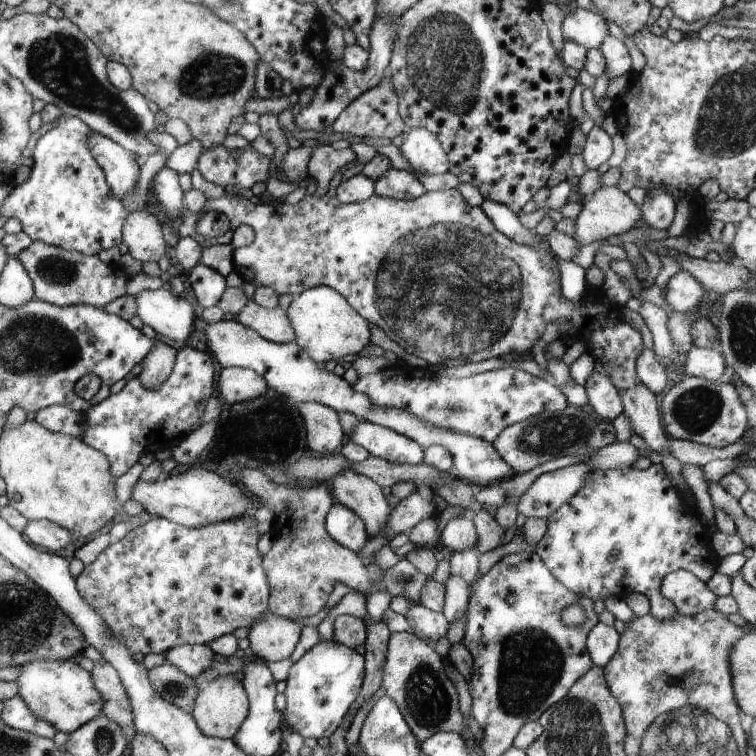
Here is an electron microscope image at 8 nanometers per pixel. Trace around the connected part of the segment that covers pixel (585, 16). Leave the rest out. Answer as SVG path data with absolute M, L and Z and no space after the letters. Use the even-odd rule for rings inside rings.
M571 8L561 24L564 39L576 41L587 50L598 49L609 35L608 25L602 15L594 10Z

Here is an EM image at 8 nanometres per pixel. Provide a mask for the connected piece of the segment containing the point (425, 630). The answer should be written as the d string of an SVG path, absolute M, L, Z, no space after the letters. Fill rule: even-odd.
M421 604L414 605L406 618L410 623L410 632L437 641L446 637L450 620L443 611L433 611Z

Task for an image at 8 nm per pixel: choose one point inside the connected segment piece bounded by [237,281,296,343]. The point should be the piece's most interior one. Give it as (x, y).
(273, 324)

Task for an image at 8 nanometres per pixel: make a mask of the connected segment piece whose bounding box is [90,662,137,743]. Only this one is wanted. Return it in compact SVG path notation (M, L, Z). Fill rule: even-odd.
M108 662L95 663L90 674L105 701L102 713L118 724L129 743L137 732L136 715L133 713L132 700L125 689L121 675Z

